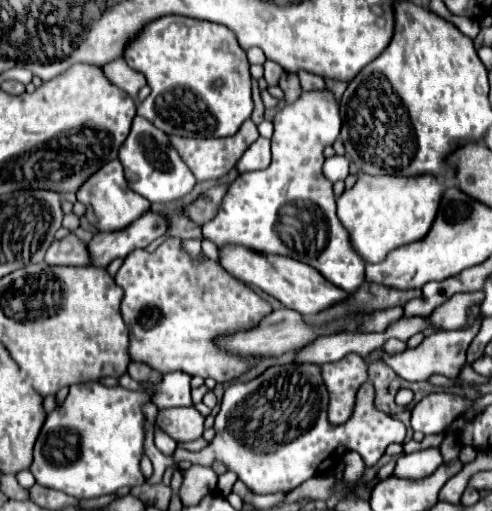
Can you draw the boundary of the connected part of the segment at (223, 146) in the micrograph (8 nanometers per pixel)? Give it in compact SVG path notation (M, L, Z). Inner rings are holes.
M246 120L242 124L242 128L230 136L230 138L176 138L170 136L172 146L178 150L180 158L188 164L188 168L192 170L192 174L196 176L198 182L204 180L218 180L222 178L230 168L236 166L236 162L242 158L242 154L246 152L246 148L258 138L258 128L252 120Z

